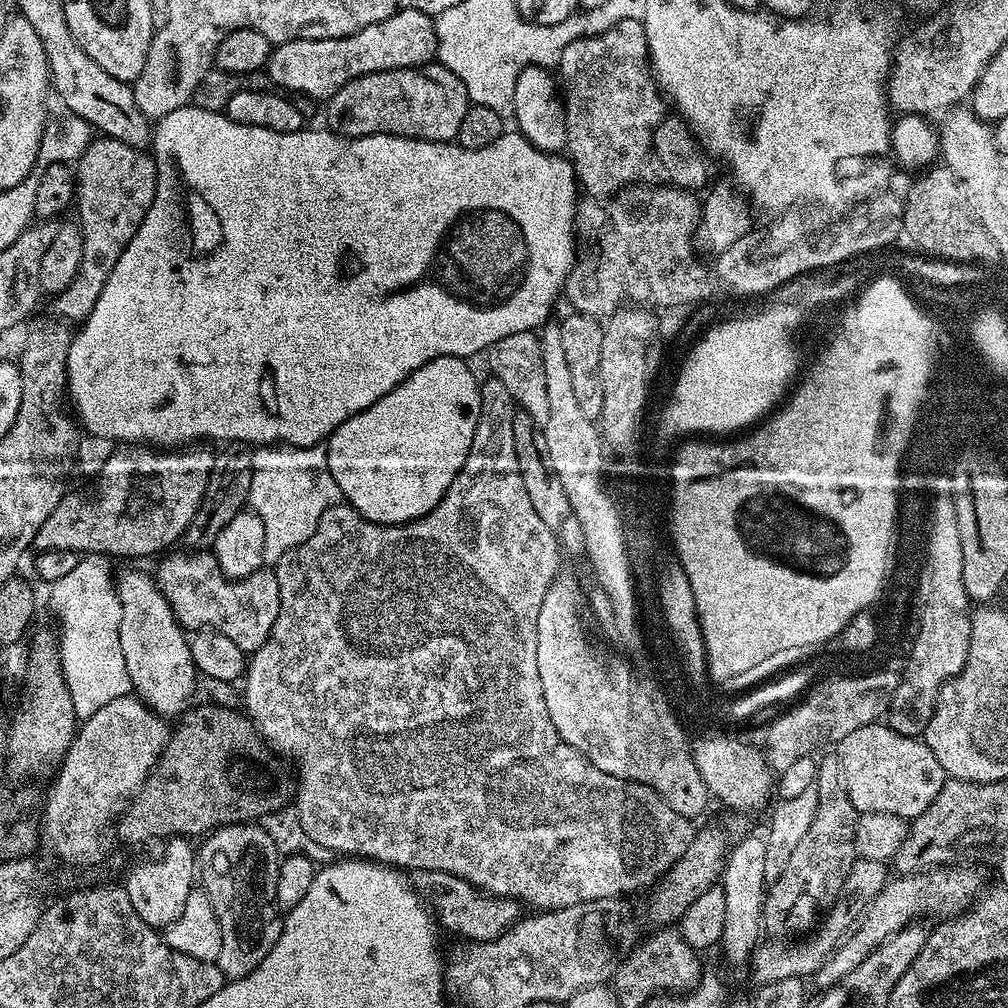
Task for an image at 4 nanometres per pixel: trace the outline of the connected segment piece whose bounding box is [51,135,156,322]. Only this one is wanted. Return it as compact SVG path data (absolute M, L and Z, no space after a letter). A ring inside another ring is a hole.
M109 136L93 139L89 148L75 165L75 211L80 211L80 233L84 235L82 266L66 290L53 295L52 312L64 320L82 322L94 310L94 302L102 295L102 289L114 274L122 250L130 246L130 238L138 234L138 226L146 218L156 193L156 161L147 151L126 146Z

